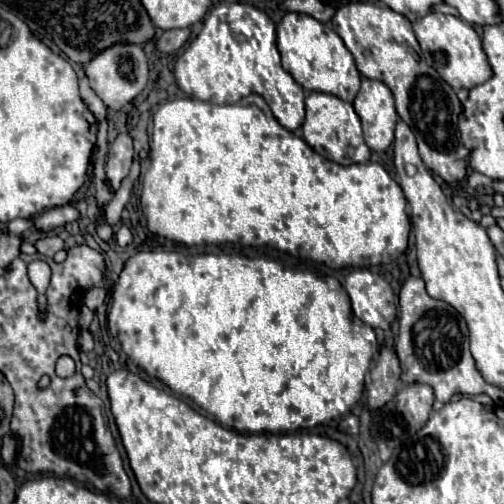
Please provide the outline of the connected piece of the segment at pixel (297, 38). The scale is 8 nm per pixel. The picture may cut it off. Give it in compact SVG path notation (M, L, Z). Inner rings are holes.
M287 13L275 27L275 45L281 53L283 69L291 73L291 77L305 91L329 93L343 101L353 101L359 93L361 75L351 53L347 51L341 37L327 25L319 23L315 17L309 17L305 13Z

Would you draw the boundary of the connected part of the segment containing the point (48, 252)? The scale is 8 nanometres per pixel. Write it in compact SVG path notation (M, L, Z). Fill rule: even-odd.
M45 235L45 237L37 239L35 249L37 249L41 255L45 255L45 257L53 257L59 249L63 249L63 241L61 241L61 237L57 237L57 235Z

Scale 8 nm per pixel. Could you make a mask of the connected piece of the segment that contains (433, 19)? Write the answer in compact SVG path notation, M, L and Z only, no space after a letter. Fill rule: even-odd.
M429 13L427 17L417 19L413 23L413 31L423 49L425 63L433 67L451 87L455 87L455 91L459 91L461 87L473 89L485 83L493 75L485 51L481 47L479 35L463 19L457 19L453 15L443 15L443 13Z

